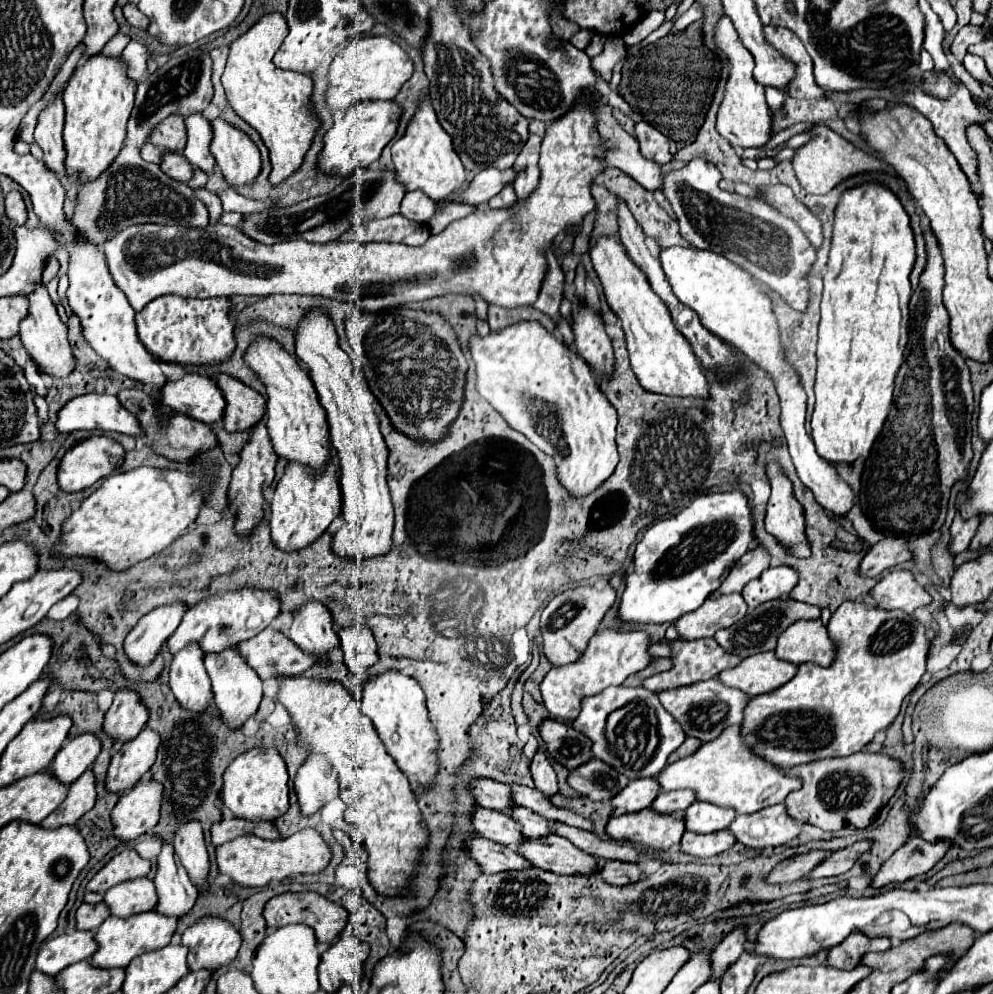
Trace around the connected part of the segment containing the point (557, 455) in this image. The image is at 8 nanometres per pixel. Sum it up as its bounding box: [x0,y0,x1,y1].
[469,322,617,496]

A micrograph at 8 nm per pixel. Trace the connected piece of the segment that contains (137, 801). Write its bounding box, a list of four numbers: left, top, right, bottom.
[113,772,163,840]

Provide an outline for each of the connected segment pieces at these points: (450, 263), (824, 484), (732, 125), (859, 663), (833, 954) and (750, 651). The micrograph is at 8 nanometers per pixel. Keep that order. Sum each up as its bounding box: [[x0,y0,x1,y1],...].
[[103,94,607,312],[659,246,853,516],[715,16,771,148],[741,602,929,770],[827,932,891,970],[715,596,821,658]]

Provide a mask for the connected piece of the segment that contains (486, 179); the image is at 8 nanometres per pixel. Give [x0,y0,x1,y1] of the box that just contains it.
[461,168,515,206]

